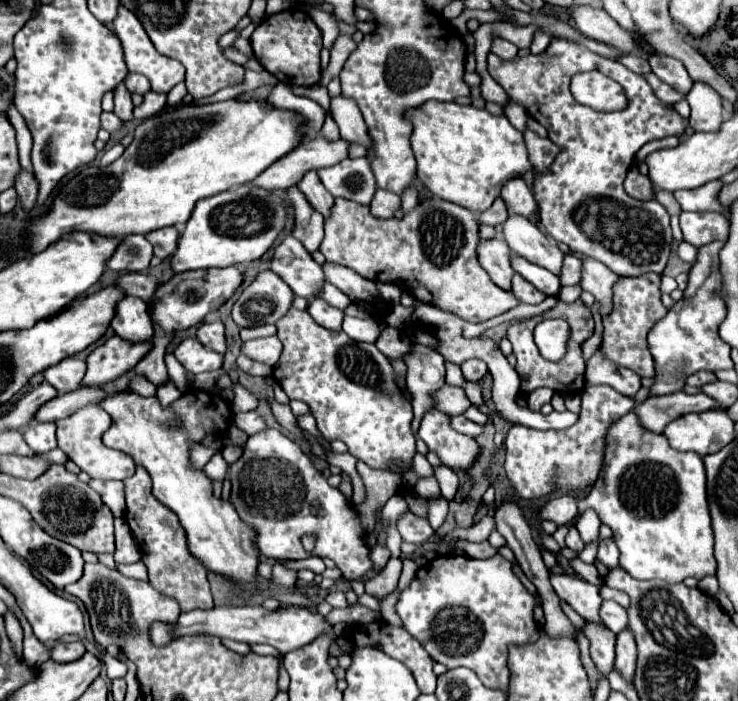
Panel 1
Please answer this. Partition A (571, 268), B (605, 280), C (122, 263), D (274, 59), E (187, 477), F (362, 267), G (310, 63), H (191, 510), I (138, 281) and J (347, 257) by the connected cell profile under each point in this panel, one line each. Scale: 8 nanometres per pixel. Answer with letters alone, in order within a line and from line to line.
A
B
C
D G
E H
F J
I

